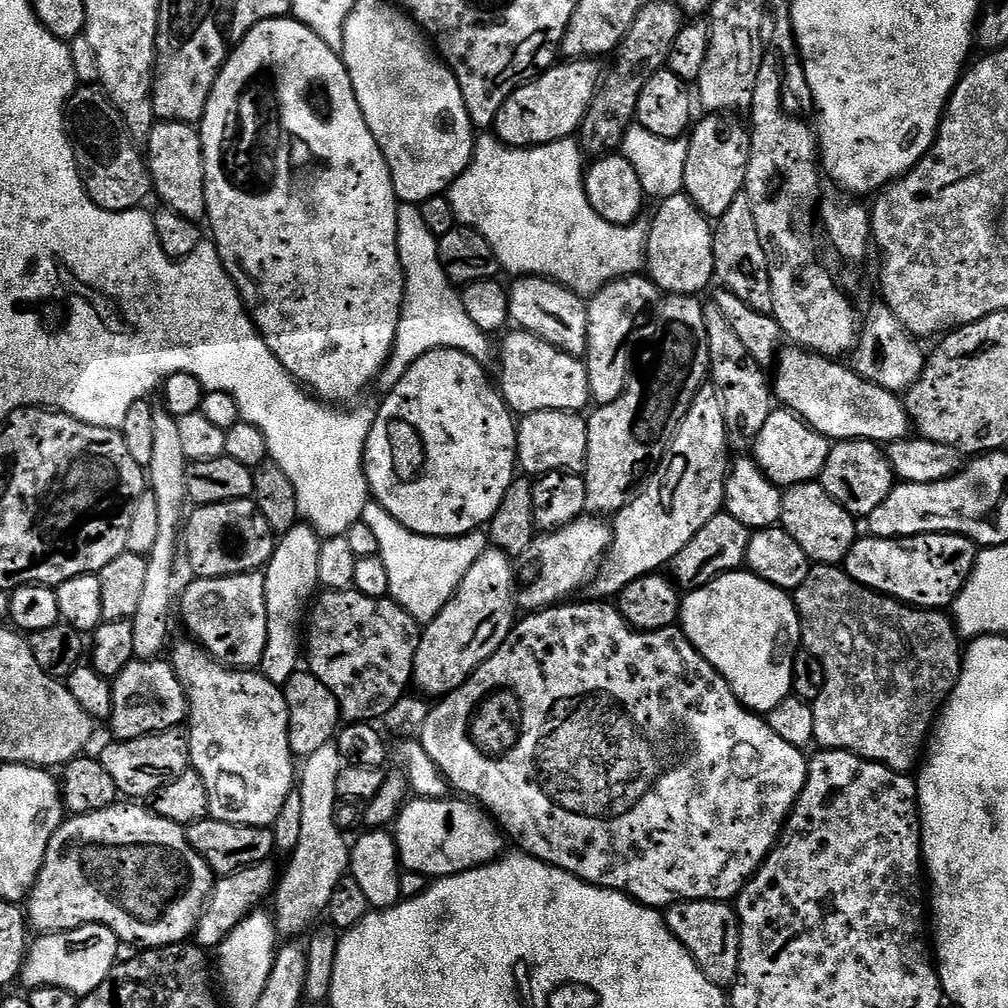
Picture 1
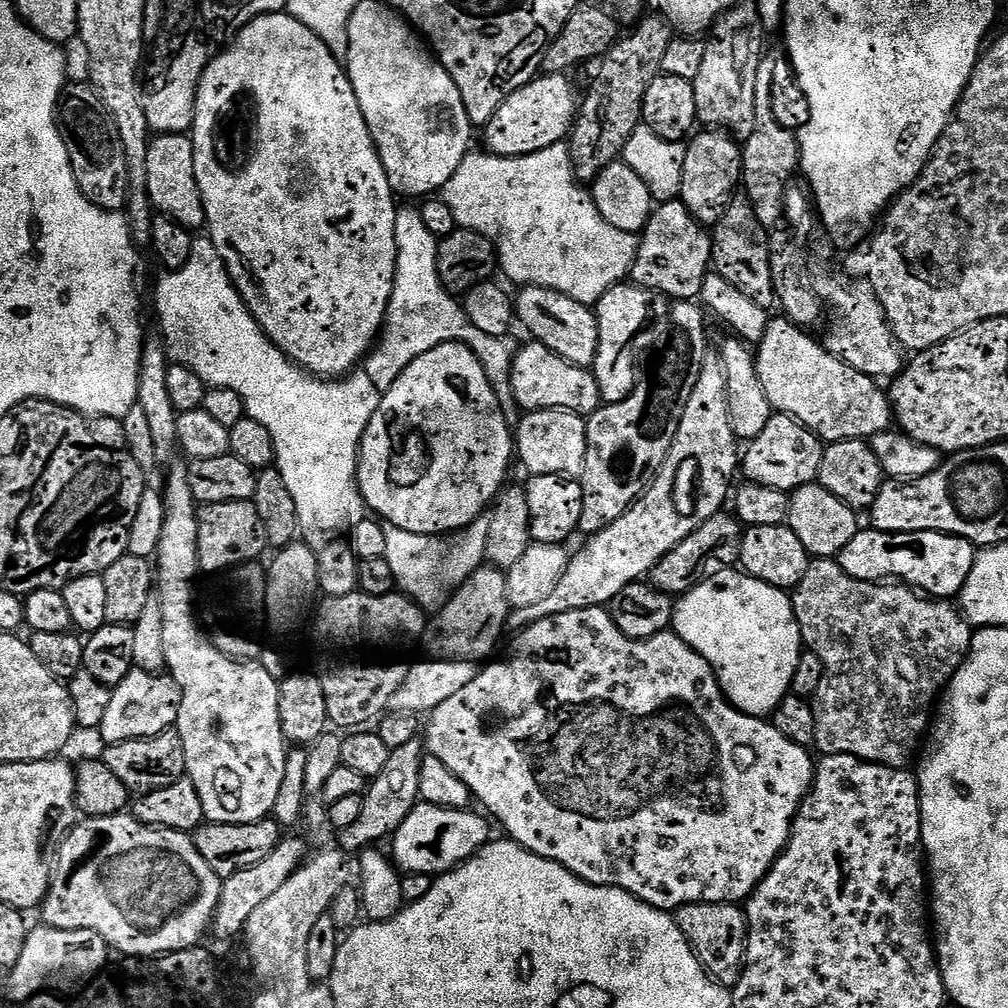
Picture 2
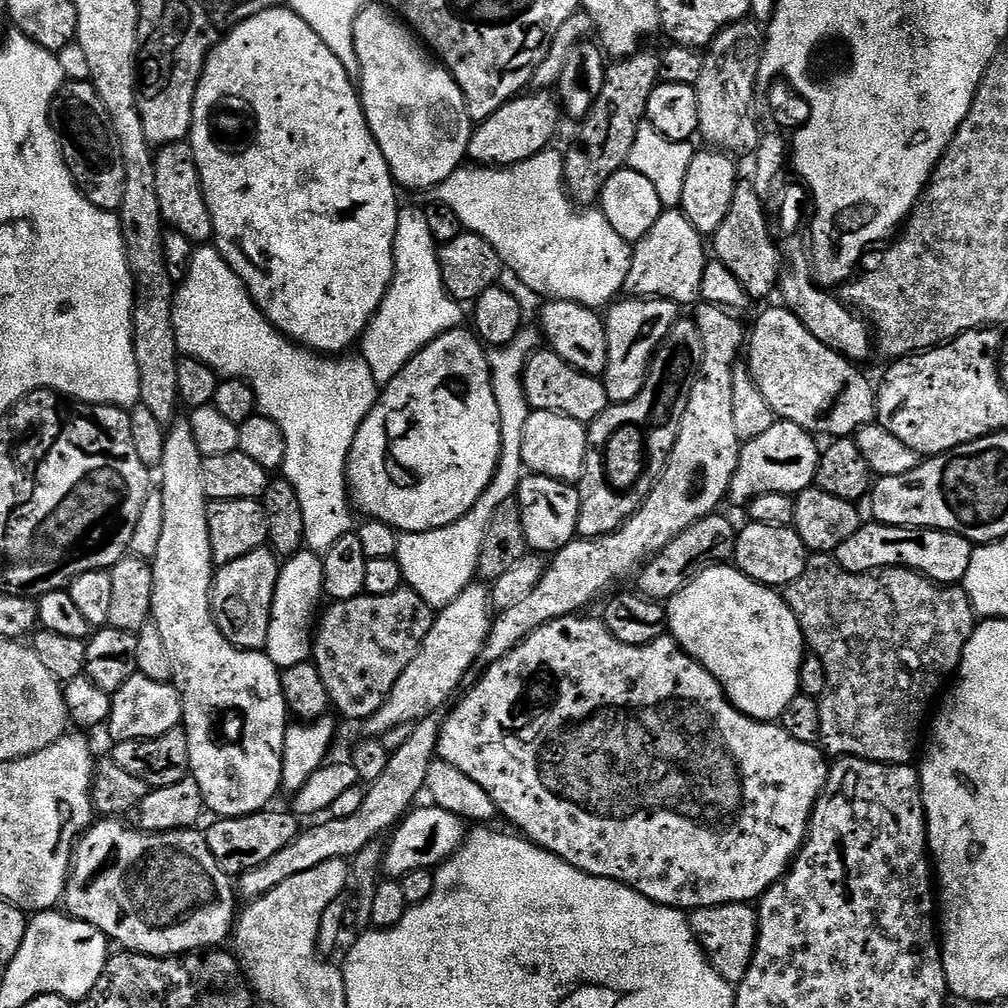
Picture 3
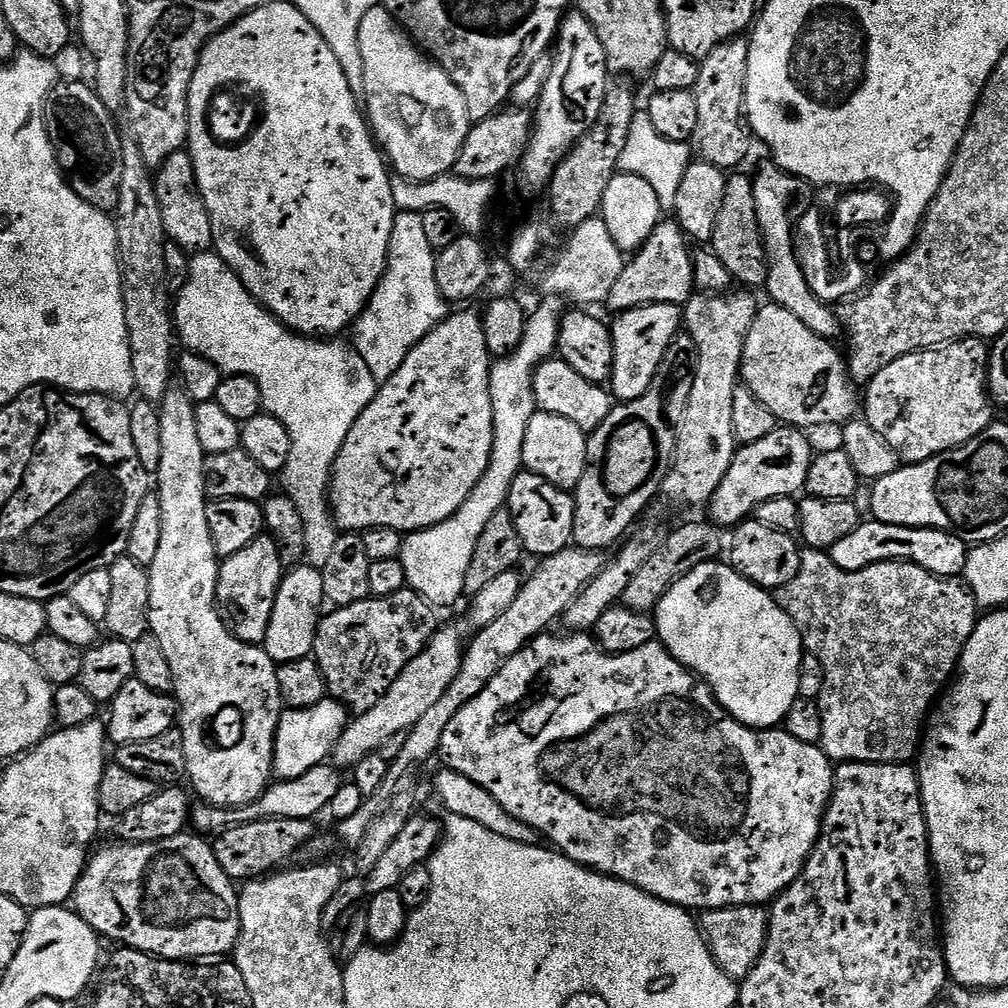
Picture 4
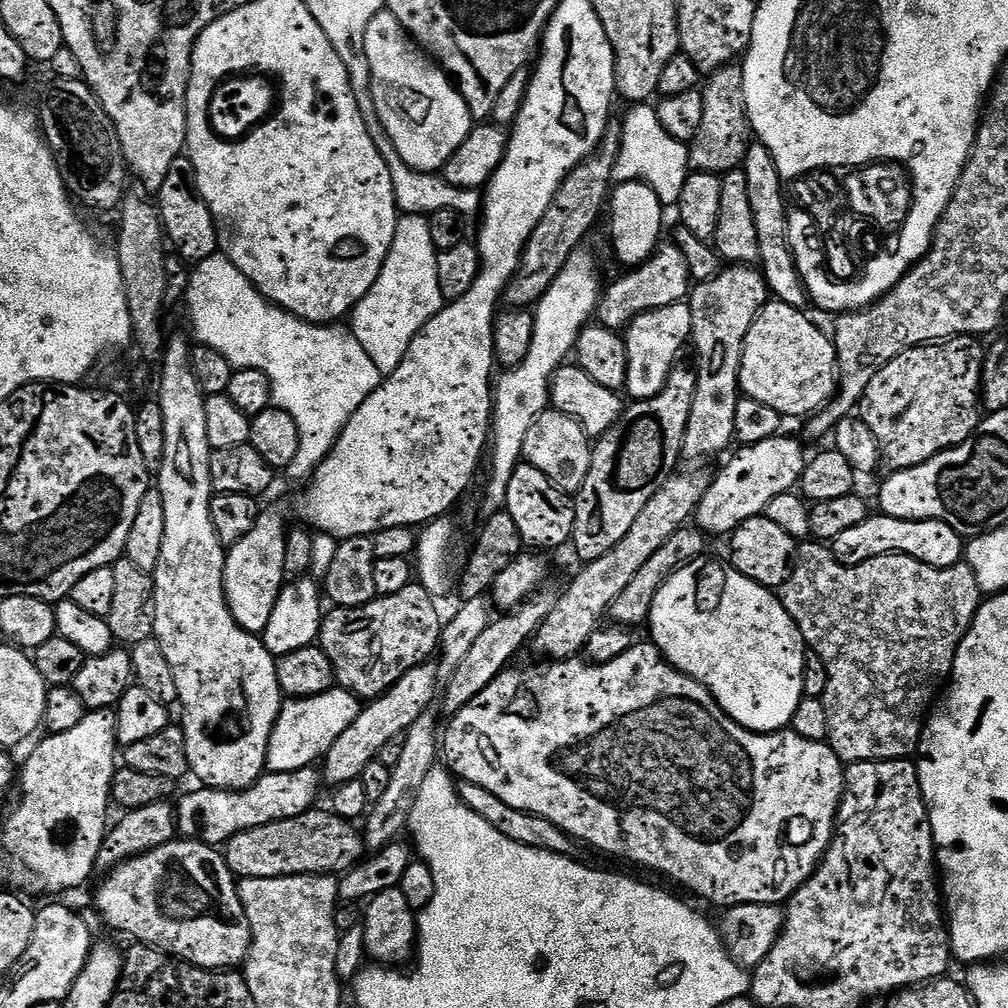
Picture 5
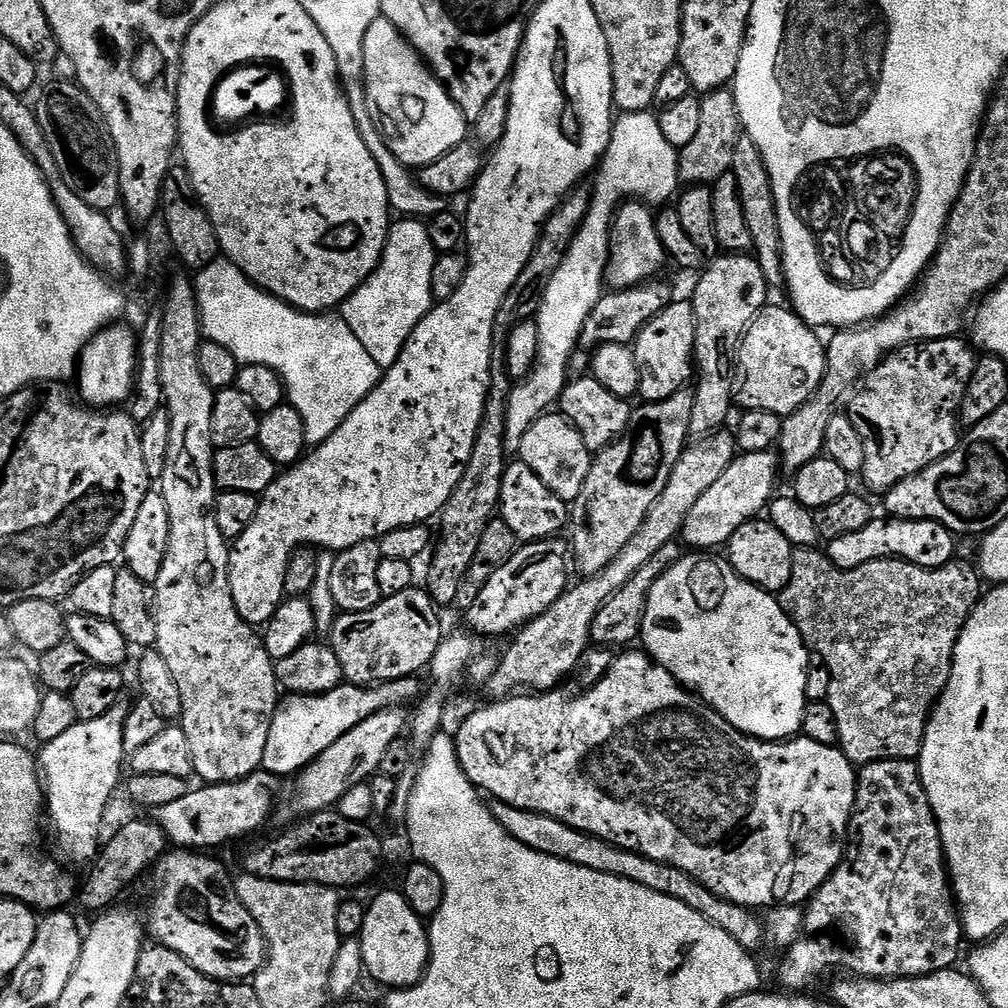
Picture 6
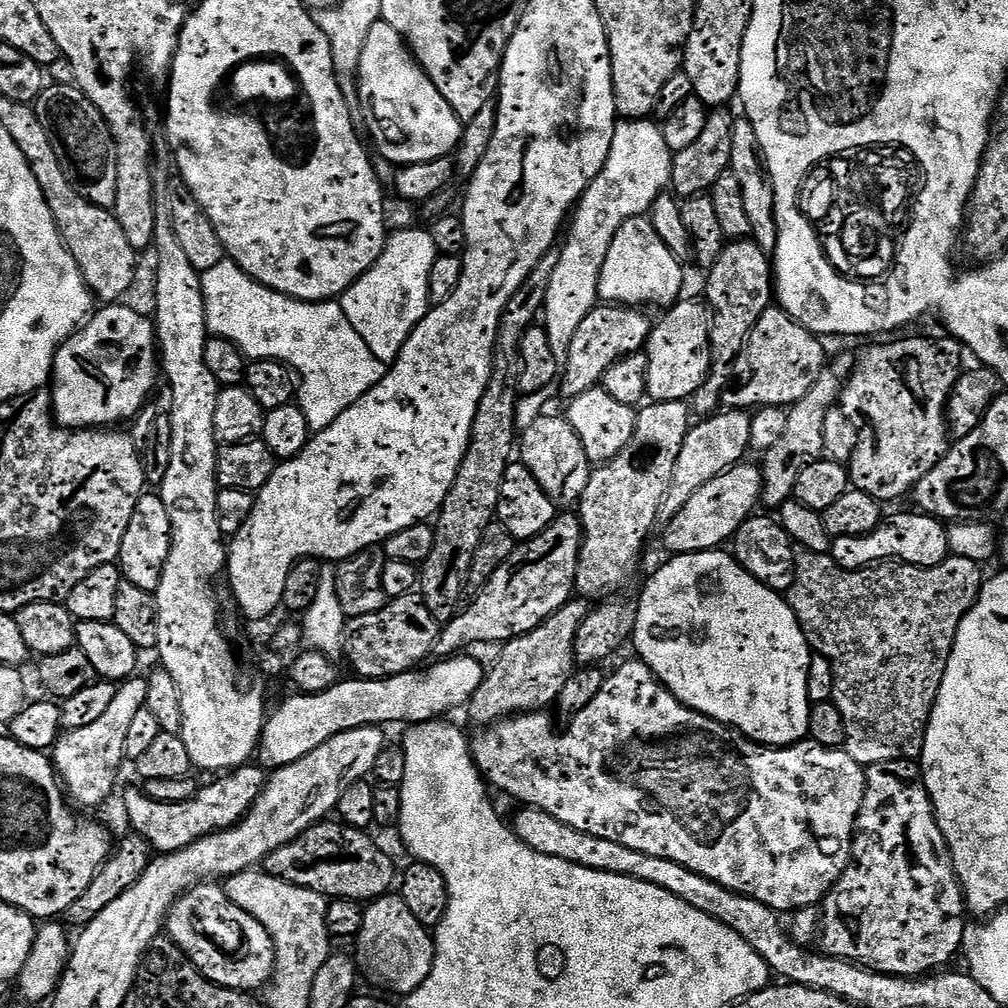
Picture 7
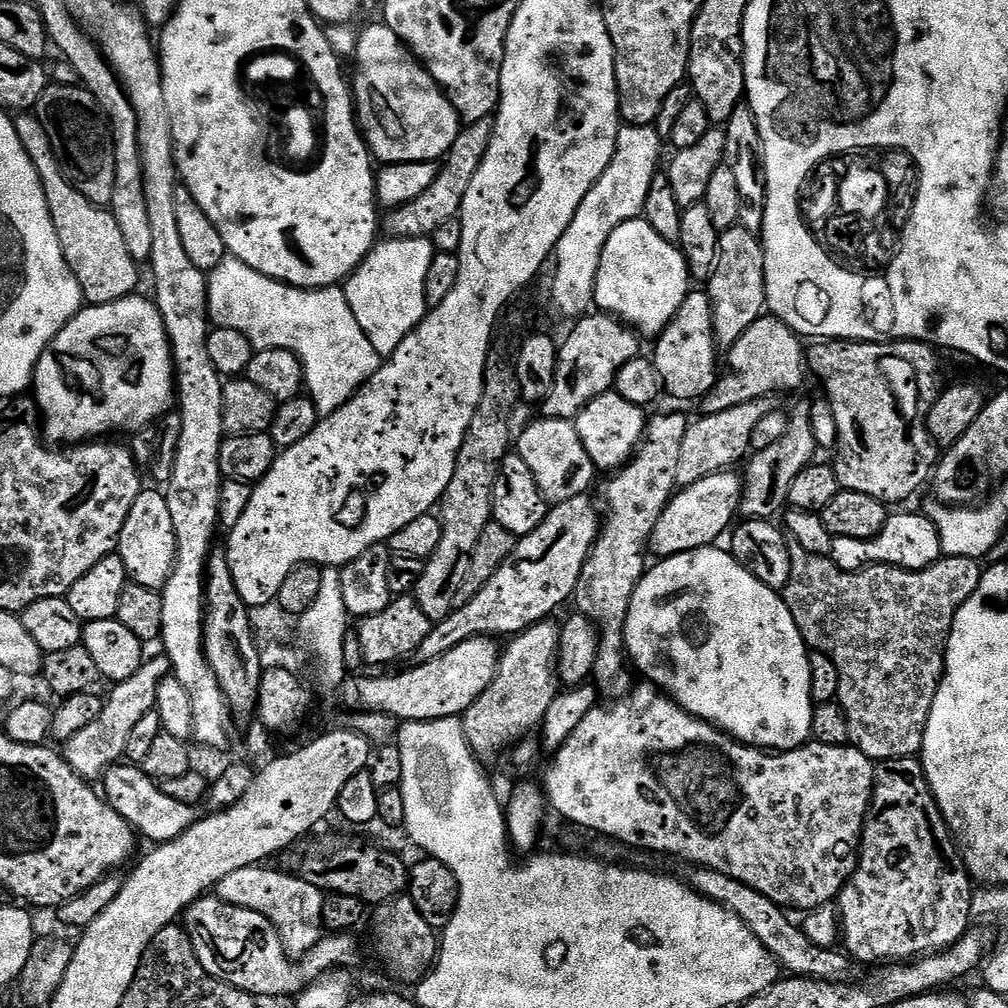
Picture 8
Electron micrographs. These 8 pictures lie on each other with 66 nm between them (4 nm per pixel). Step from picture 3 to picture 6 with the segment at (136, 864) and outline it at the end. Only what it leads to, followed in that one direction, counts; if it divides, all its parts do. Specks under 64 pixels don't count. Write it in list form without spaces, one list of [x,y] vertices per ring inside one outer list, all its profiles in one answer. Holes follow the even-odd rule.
[[[169,850],[164,853],[164,857],[154,865],[156,880],[160,885],[157,886],[156,893],[152,896],[152,905],[148,908],[146,928],[155,943],[164,944],[189,960],[203,976],[221,982],[244,982],[255,977],[255,972],[264,964],[264,936],[250,910],[246,910],[243,902],[233,895],[233,877],[228,877],[227,870],[212,856],[215,855],[205,854],[200,850]]]

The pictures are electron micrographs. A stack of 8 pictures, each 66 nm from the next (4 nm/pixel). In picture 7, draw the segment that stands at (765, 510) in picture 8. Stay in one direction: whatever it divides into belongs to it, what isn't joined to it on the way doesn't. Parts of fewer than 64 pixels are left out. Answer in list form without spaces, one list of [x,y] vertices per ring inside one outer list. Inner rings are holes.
[[[840,356],[836,361],[829,363],[818,374],[814,386],[806,390],[798,402],[794,402],[787,409],[788,417],[786,418],[786,431],[783,432],[782,438],[770,446],[770,450],[762,453],[762,459],[759,461],[760,485],[759,503],[764,504],[768,510],[779,509],[781,504],[787,500],[793,499],[798,474],[806,470],[815,460],[824,456],[824,447],[822,446],[822,422],[830,409],[837,407],[840,399],[840,393],[844,391],[844,381],[852,375],[854,367],[853,357]]]

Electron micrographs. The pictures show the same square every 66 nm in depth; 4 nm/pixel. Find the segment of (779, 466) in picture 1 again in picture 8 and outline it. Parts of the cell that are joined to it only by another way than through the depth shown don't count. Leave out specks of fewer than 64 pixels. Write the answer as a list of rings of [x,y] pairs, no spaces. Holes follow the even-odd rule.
[[[732,470],[716,472],[693,484],[683,485],[668,501],[662,518],[658,518],[658,526],[654,526],[650,541],[651,555],[663,558],[715,545],[719,541],[716,539],[733,527],[732,515],[735,517],[740,511],[742,480],[734,473]]]

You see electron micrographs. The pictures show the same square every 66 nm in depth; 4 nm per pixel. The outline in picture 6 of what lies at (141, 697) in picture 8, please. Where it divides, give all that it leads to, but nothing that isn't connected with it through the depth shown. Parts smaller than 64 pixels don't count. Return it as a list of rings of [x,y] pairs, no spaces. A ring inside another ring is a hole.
[[[122,698],[113,708],[106,710],[102,718],[93,720],[81,720],[66,734],[58,738],[47,741],[44,748],[38,752],[38,767],[44,785],[44,794],[46,797],[46,812],[52,816],[52,828],[56,831],[56,844],[60,847],[60,852],[68,860],[73,860],[76,864],[87,865],[95,861],[101,847],[102,840],[99,840],[100,827],[104,824],[104,811],[108,808],[108,803],[112,800],[112,795],[116,792],[116,787],[121,787],[122,776],[120,780],[120,767],[125,767],[126,756],[122,751],[122,734],[126,726],[126,718],[130,704],[127,699]]]

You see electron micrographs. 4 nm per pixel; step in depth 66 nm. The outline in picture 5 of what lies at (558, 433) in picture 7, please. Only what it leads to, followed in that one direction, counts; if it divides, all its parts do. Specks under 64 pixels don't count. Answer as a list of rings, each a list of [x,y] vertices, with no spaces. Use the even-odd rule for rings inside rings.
[[[549,410],[534,418],[534,426],[530,426],[524,443],[523,463],[534,466],[534,470],[542,470],[546,478],[565,494],[579,492],[582,482],[586,482],[586,470],[590,470],[592,444],[582,430],[582,426],[574,418],[566,414]]]

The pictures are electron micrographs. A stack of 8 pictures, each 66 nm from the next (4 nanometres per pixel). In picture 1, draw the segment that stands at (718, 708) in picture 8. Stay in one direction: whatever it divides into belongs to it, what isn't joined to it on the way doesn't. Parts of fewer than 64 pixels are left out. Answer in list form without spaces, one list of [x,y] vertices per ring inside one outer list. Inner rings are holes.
[[[747,570],[723,572],[706,586],[691,589],[683,597],[678,624],[684,637],[699,650],[706,662],[710,662],[710,666],[714,666],[748,711],[766,714],[792,695],[792,663],[802,641],[796,602],[785,589],[776,588]]]

